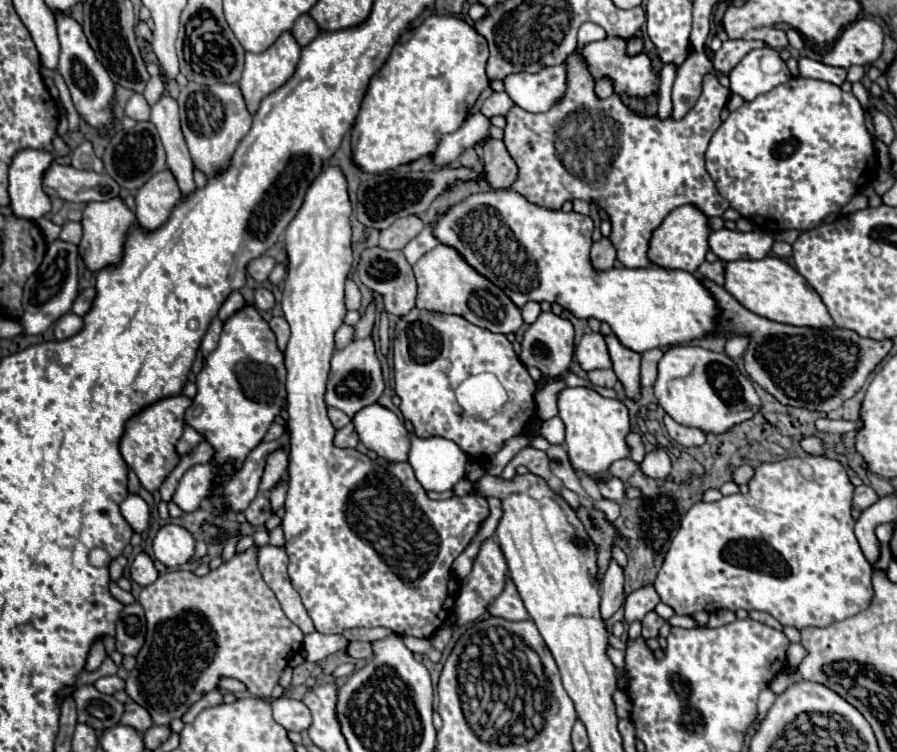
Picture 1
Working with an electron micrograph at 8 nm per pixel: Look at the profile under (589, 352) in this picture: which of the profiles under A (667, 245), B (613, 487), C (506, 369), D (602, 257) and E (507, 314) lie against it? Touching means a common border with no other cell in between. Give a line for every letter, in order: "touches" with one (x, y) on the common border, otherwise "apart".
A: apart
B: apart
C: apart
D: apart
E: apart

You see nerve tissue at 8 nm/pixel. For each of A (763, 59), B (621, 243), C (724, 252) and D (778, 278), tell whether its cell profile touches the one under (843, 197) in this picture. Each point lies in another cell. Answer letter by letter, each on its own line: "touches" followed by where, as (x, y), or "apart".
A: touches (768, 91)
B: touches (708, 172)
C: touches (764, 230)
D: apart

